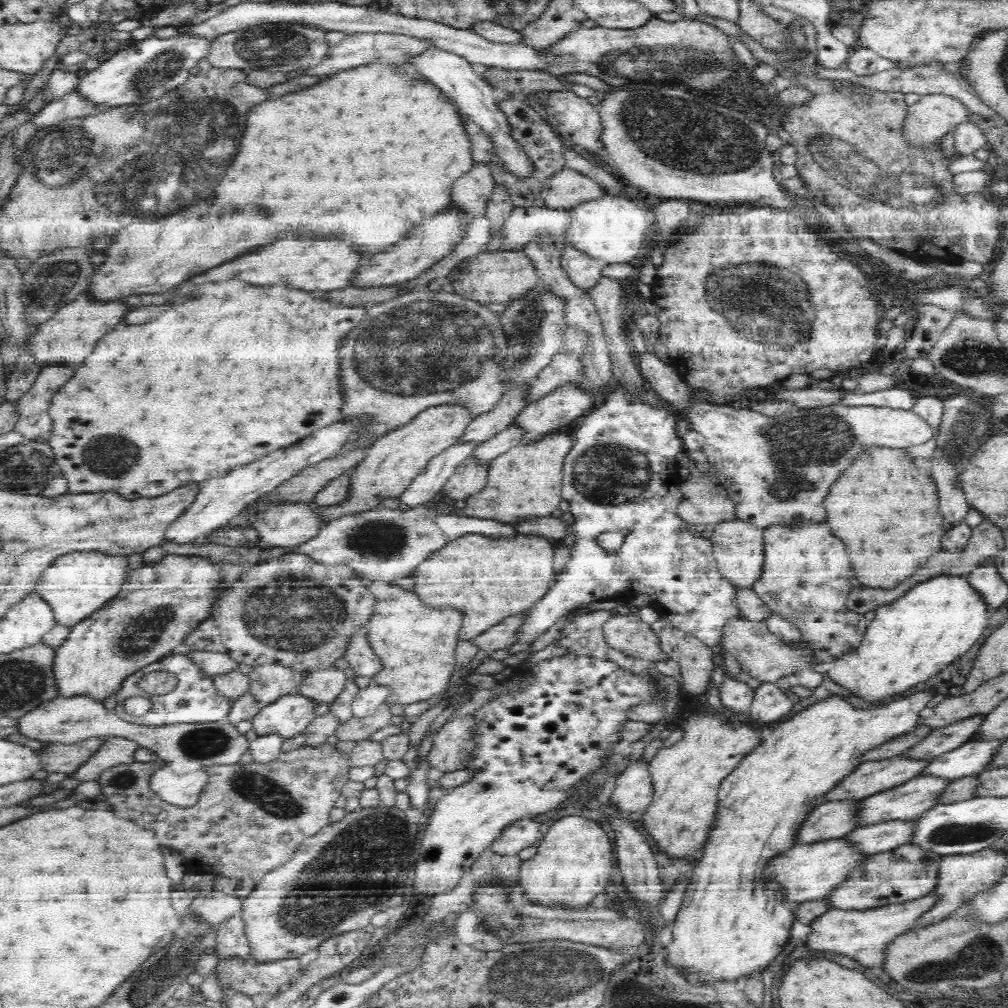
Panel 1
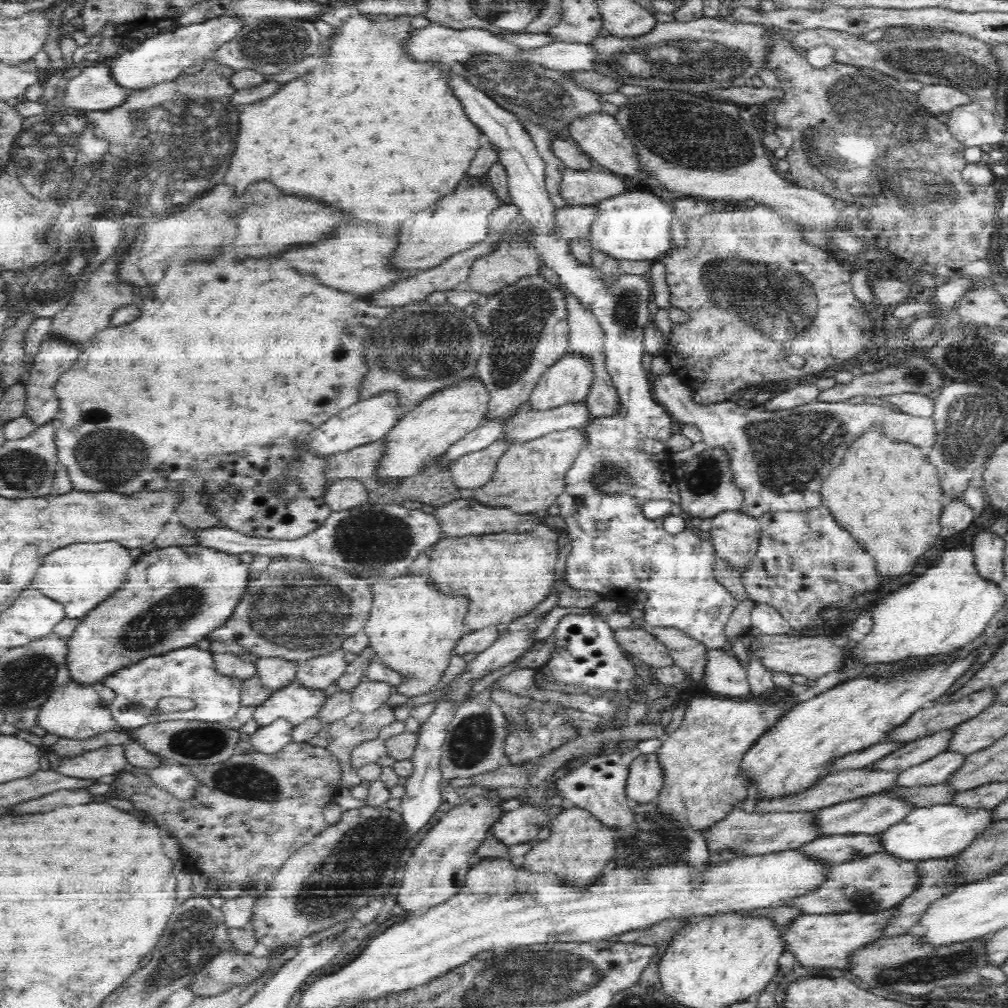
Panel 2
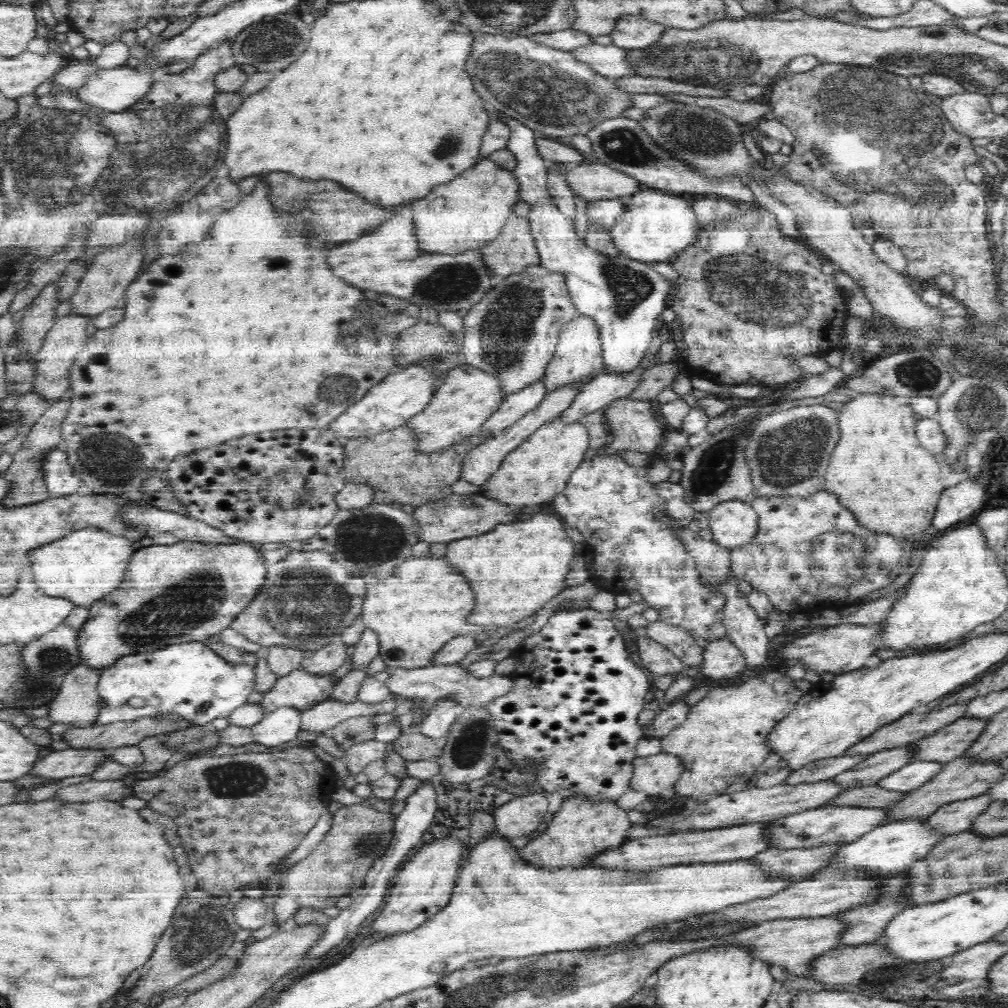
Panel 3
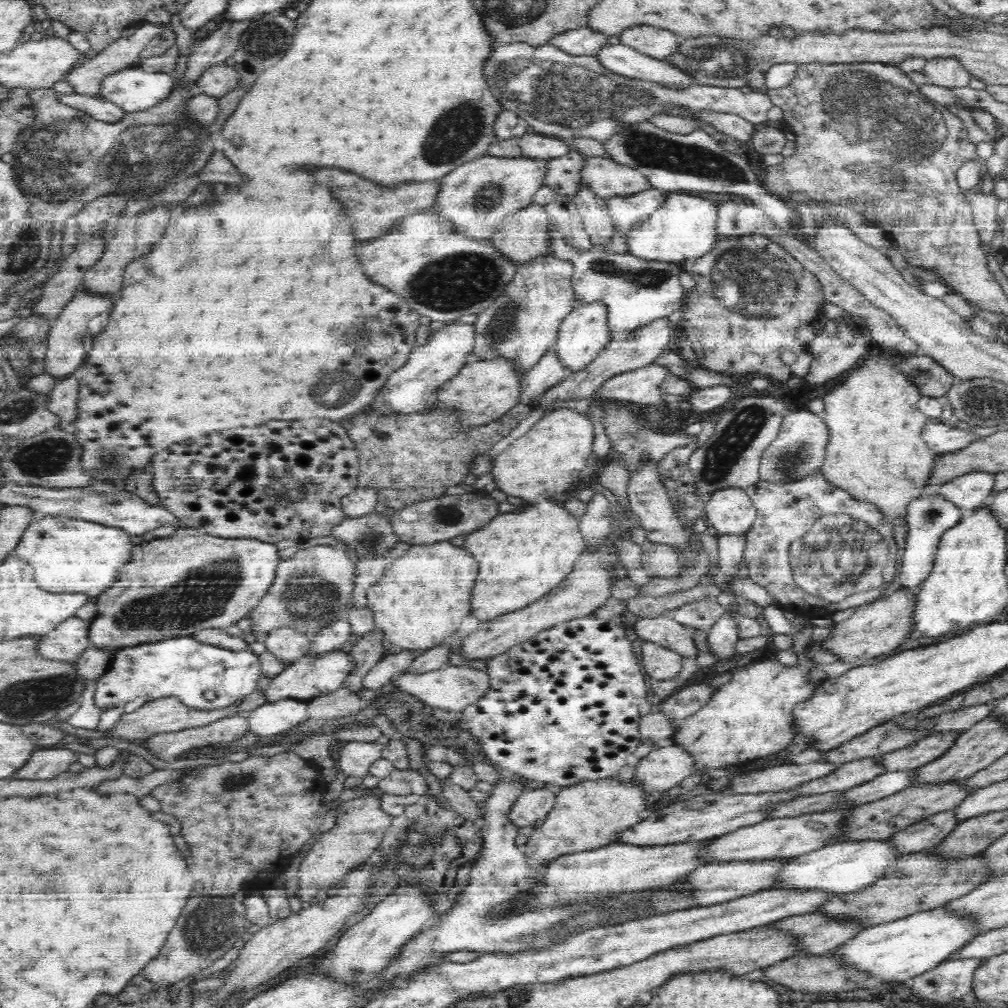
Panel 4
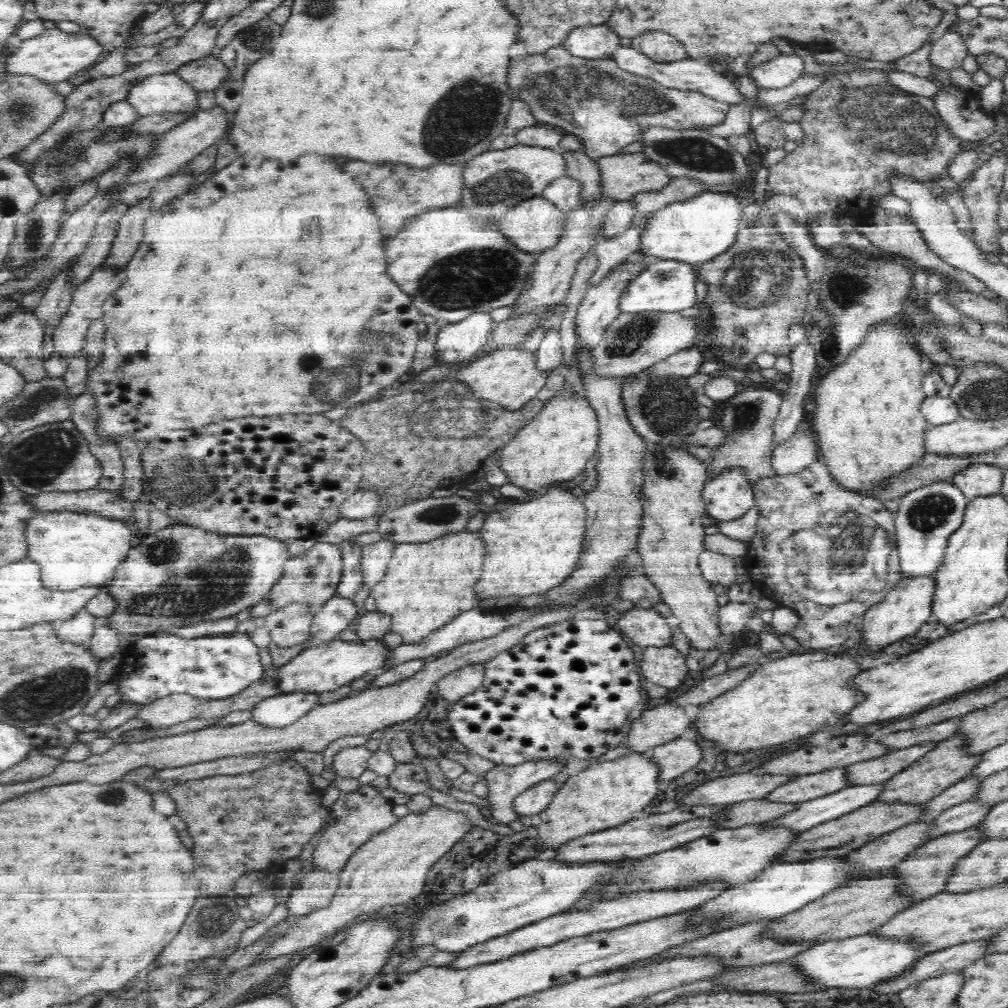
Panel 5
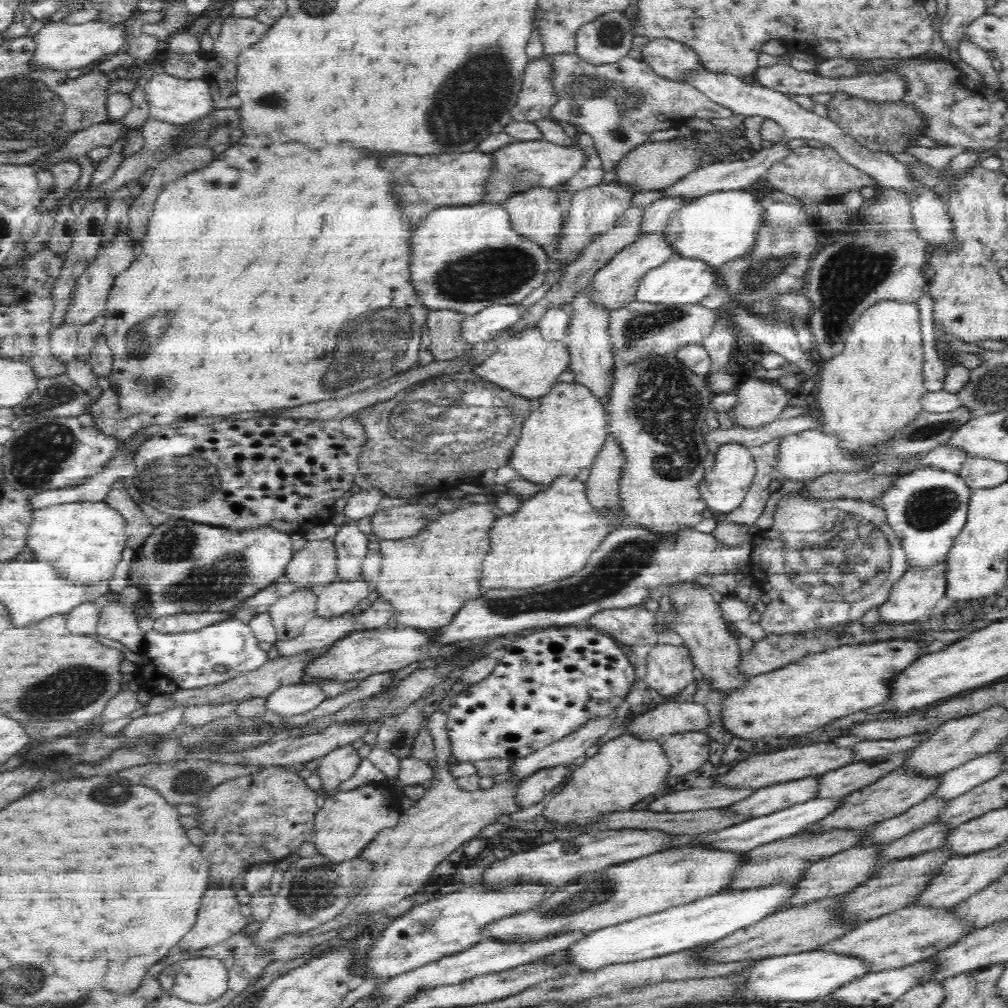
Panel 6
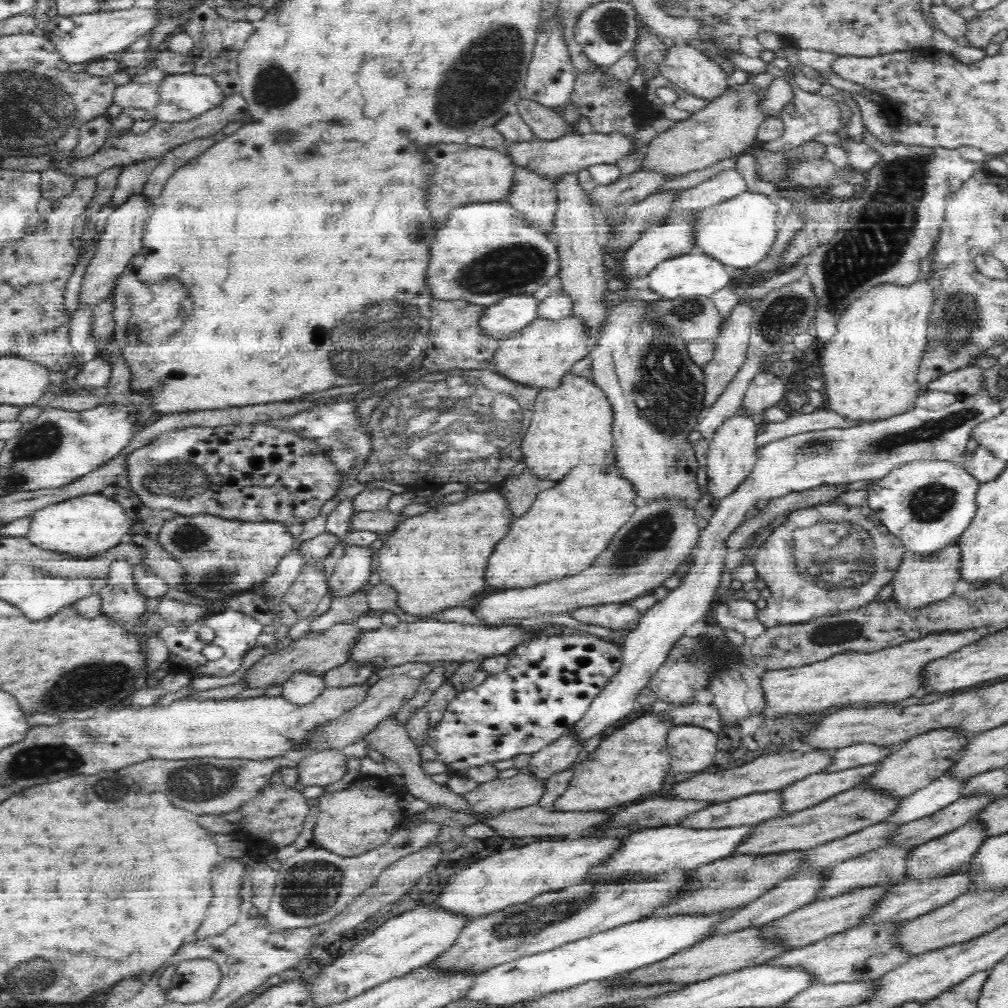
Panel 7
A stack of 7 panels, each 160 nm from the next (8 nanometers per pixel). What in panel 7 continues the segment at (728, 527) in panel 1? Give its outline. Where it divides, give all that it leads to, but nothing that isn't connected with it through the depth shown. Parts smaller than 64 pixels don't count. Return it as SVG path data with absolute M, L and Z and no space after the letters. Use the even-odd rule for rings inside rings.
M740 410L734 418L730 418L728 422L720 430L716 431L711 438L711 444L707 452L707 479L706 497L707 500L727 500L736 494L736 490L740 490L740 486L744 486L748 476L755 469L757 461L756 434L758 421L752 416L744 414L744 410Z

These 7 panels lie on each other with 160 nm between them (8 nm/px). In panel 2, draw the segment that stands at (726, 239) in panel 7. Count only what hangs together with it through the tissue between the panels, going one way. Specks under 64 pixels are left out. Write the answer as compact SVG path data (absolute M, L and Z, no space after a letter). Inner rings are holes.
M624 191L594 205L594 218L584 234L592 250L619 260L650 260L670 248L672 208L652 192Z

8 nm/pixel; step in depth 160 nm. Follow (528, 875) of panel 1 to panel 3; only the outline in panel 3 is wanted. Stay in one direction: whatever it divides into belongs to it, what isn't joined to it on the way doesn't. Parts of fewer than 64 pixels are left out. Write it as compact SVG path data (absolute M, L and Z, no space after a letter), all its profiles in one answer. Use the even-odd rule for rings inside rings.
M584 797L564 799L560 810L548 825L535 835L519 856L527 864L548 870L584 870L593 867L596 858L623 846L625 833L632 826L627 811L608 803L592 804Z

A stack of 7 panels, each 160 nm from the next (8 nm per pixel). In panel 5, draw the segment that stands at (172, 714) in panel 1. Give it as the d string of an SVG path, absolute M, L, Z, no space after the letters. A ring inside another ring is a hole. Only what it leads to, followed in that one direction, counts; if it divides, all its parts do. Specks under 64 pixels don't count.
M175 633L146 636L130 645L115 673L118 690L105 707L110 714L118 703L142 706L172 693L188 694L201 701L226 701L262 679L260 650L247 636L182 638Z

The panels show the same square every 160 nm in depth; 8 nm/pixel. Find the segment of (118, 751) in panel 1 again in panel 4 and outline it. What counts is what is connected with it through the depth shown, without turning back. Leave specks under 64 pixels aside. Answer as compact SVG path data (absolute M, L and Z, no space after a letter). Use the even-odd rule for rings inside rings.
M45 747L32 753L27 764L17 770L14 777L26 780L50 780L76 768L79 768L79 760L72 750Z

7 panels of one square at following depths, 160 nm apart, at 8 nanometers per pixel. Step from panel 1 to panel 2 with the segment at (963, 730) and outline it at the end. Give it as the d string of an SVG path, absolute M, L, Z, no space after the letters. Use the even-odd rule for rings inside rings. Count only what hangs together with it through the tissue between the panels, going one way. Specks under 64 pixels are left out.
M949 727L934 734L908 741L902 748L873 764L884 770L906 770L950 750L958 727Z

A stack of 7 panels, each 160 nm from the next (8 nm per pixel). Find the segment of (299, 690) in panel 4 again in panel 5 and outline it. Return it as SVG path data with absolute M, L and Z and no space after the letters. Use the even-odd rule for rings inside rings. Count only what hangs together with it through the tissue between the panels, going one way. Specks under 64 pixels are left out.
M340 639L310 646L301 650L294 658L286 664L278 667L276 676L272 680L273 692L276 694L292 693L327 693L339 689L341 686L349 685L358 677L368 674L382 666L390 649L378 641L358 643L352 641L341 641Z

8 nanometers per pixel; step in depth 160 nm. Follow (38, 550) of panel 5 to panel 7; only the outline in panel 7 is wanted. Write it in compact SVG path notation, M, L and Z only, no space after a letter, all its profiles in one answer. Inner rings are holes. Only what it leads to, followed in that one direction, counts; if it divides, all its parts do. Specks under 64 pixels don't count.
M98 493L81 495L35 510L25 537L42 550L84 561L103 557L127 539L131 518L122 505Z

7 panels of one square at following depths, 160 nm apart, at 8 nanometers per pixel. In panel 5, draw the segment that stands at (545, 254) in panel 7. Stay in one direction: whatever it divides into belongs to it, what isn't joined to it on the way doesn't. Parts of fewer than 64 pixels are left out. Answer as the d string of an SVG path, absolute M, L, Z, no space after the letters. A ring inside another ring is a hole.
M456 206L432 209L413 218L394 238L382 242L382 252L388 278L410 297L412 304L423 315L434 316L445 324L457 323L475 312L488 313L516 300L539 254L520 252L520 249L508 244L497 225L480 225Z

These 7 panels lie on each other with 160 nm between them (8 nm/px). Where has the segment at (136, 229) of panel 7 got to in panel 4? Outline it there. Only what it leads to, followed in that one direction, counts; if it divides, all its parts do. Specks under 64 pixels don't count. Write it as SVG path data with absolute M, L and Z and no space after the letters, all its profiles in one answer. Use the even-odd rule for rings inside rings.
M79 292L64 307L60 316L52 322L45 339L46 351L44 358L44 374L54 379L57 385L66 381L68 377L83 365L87 350L89 349L89 328L91 318L102 314L108 308L114 306L115 299L112 297L88 296L88 293Z

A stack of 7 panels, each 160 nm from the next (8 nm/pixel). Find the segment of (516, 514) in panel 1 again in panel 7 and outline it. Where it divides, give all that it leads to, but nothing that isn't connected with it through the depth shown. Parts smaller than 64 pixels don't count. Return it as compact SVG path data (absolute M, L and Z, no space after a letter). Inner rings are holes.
M570 372L567 376L561 379L560 385L554 390L541 390L536 400L531 406L533 414L530 418L528 431L525 432L524 438L521 439L520 450L521 450L521 462L524 463L524 466L528 472L532 473L532 476L538 478L539 480L552 480L560 481L561 478L564 478L572 468L580 465L594 465L600 464L605 457L605 453L608 450L612 450L612 424L613 424L613 413L612 408L608 404L608 399L604 397L604 394L601 393L600 388L595 386L593 383L587 381L587 378L577 377L576 375L571 375Z

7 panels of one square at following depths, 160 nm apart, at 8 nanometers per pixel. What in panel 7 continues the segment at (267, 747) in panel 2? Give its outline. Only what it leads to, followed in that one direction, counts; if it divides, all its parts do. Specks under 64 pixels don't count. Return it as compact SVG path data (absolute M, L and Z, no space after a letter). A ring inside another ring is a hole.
M298 673L282 685L282 693L279 696L290 705L302 706L314 702L314 699L318 698L324 689L322 676Z

